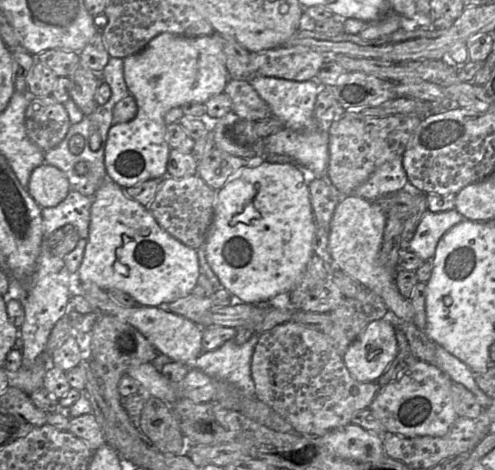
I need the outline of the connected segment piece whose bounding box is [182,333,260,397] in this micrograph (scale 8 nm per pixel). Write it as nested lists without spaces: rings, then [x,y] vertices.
[[[255,333],[241,345],[230,339],[220,347],[200,354],[192,361],[182,363],[189,369],[196,368],[212,378],[227,382],[243,397],[255,397],[251,359],[259,334]]]

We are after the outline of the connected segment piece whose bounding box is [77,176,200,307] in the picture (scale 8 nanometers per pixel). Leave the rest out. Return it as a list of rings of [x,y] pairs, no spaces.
[[[106,176],[106,179],[104,179],[102,185],[97,190],[92,199],[89,236],[87,245],[85,247],[83,260],[77,271],[77,275],[80,281],[91,281],[105,290],[110,288],[118,288],[131,295],[139,305],[159,307],[159,305],[162,303],[170,303],[192,294],[192,291],[197,285],[198,277],[200,275],[200,266],[197,249],[193,249],[183,244],[181,241],[161,228],[152,213],[148,210],[148,207],[143,206],[136,200],[127,196],[124,192],[124,189],[120,185],[114,182],[109,176]]]

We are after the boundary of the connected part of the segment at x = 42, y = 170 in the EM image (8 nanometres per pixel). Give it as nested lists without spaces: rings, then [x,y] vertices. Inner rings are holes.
[[[46,162],[33,170],[27,187],[27,191],[41,208],[57,206],[70,190],[66,174]]]

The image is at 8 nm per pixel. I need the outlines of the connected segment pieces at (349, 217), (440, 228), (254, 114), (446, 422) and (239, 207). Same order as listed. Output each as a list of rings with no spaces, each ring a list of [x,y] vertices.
[[[349,195],[343,198],[336,206],[330,225],[329,252],[335,264],[334,269],[340,269],[363,286],[379,295],[389,310],[393,311],[401,320],[411,322],[414,312],[410,299],[401,296],[393,275],[381,263],[381,244],[386,223],[386,213],[376,201],[369,201],[359,196]]]
[[[455,209],[444,212],[426,211],[417,227],[408,249],[424,261],[433,259],[441,237],[453,226],[466,220]]]
[[[229,79],[224,92],[231,99],[233,119],[256,122],[273,117],[267,103],[258,95],[249,80]]]
[[[416,361],[398,378],[380,388],[369,409],[388,433],[412,438],[443,436],[458,417],[452,400],[452,379],[431,363]]]
[[[263,161],[257,166],[241,168],[232,180],[227,181],[223,187],[216,190],[213,219],[206,235],[205,257],[224,288],[231,294],[236,295],[245,303],[269,302],[269,300],[280,293],[290,292],[303,275],[307,263],[314,254],[313,237],[315,229],[316,225],[311,206],[307,173],[295,163],[271,163]]]

